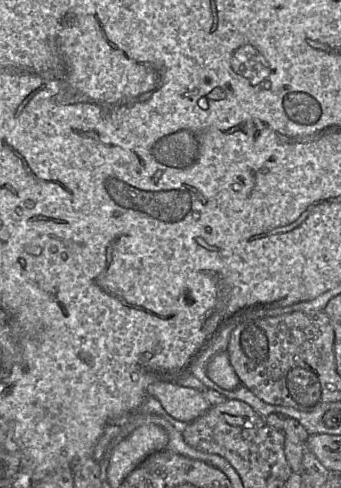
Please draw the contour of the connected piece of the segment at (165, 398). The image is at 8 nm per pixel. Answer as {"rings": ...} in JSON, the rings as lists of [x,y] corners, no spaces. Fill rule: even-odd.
{"rings":[[[170,379],[152,383],[148,394],[158,399],[165,413],[180,425],[193,422],[211,408],[202,392]]]}

